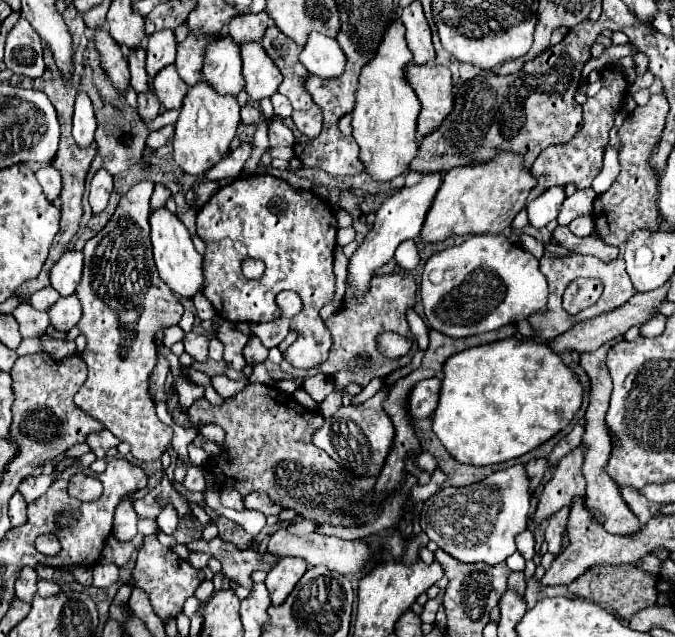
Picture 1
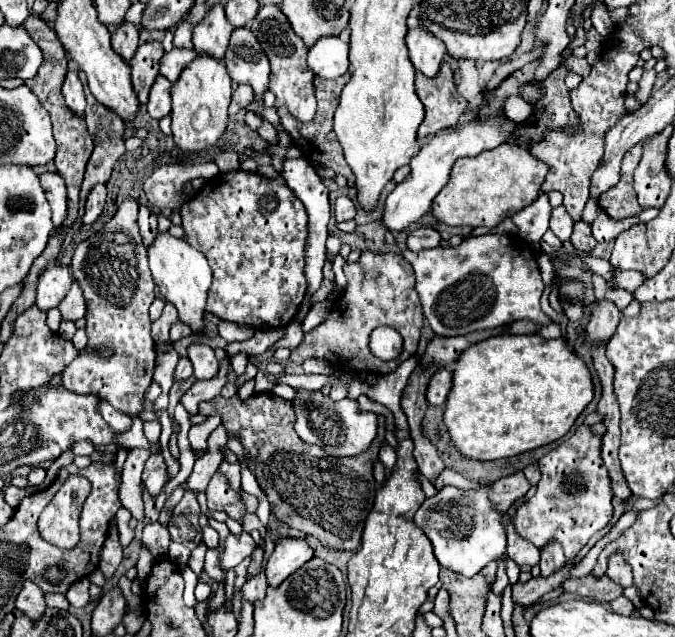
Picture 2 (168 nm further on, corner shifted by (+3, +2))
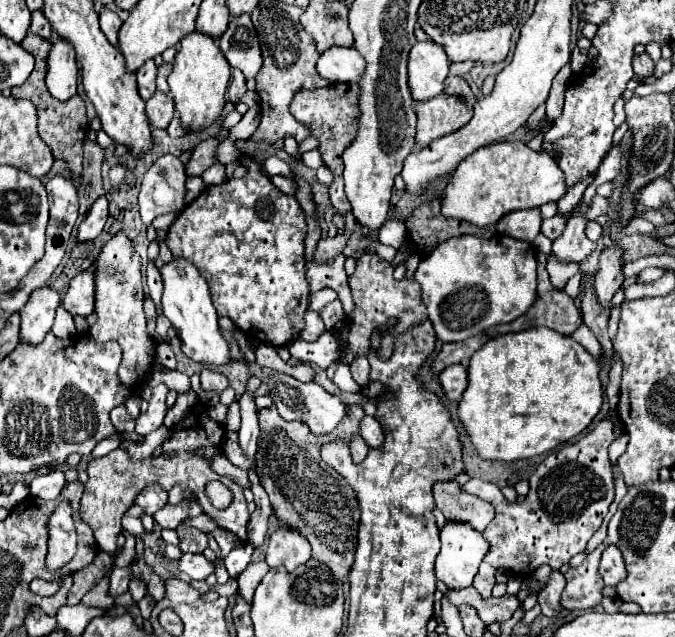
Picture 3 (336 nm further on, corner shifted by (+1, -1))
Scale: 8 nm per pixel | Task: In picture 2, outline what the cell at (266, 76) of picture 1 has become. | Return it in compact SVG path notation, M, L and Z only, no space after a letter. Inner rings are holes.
M234 28L230 36L230 44L226 48L224 64L228 68L230 78L236 84L248 84L258 96L258 102L252 102L250 110L264 114L264 118L276 126L282 128L280 116L274 108L266 108L262 104L262 94L268 88L268 76L270 76L270 62L266 54L262 52L258 40L250 32L250 28Z

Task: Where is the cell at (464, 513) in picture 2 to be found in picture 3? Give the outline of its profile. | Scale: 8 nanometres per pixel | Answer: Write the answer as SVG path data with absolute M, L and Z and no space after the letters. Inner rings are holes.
M446 521L444 527L440 527L440 553L436 557L436 577L438 581L444 581L448 589L462 589L470 587L474 575L478 573L480 563L484 561L486 553L490 551L490 543L484 537L484 533L476 531L464 521Z

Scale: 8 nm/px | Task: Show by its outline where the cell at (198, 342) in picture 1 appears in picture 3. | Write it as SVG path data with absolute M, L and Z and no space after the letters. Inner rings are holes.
M204 367L202 373L200 373L200 381L202 381L202 389L204 391L216 391L216 393L222 393L228 385L226 377L210 367Z

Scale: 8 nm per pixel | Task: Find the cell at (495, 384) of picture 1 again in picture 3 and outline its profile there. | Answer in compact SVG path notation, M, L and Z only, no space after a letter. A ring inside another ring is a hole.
M532 327L486 341L468 363L468 379L466 367L454 365L440 373L440 383L450 401L462 397L458 419L478 455L518 461L556 449L592 423L602 405L598 373L596 359L568 335Z

